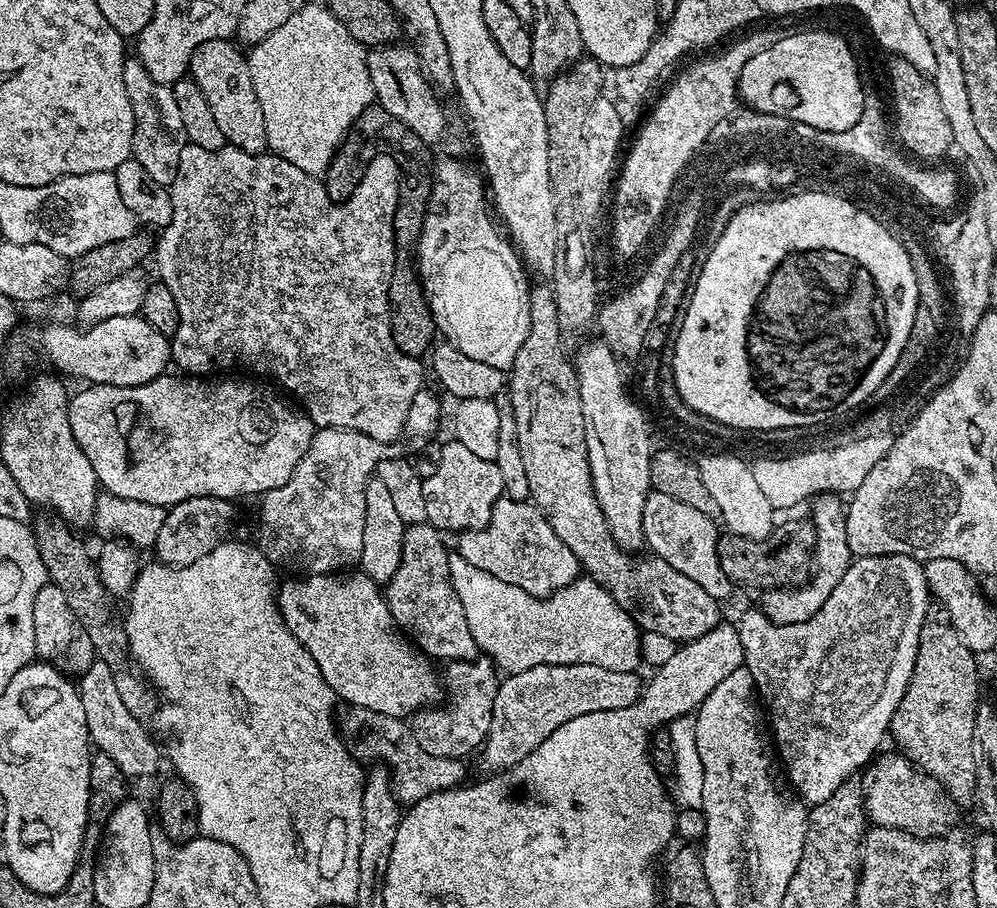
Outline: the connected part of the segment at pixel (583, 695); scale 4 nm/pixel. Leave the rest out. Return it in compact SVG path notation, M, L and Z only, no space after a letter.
M543 664L505 675L500 681L498 698L494 698L490 734L482 745L485 773L513 768L570 718L598 714L598 710L622 710L638 702L642 681L636 675L632 670L610 670L597 664Z

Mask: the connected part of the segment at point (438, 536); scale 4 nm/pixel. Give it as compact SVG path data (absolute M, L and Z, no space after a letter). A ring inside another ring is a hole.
M432 524L409 525L404 532L402 562L384 593L397 625L426 656L443 662L475 660L480 649L470 632L462 602L452 586L450 550L443 539L443 533Z

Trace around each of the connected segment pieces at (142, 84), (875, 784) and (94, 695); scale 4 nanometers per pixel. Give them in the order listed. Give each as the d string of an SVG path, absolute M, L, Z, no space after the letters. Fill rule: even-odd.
M135 58L125 59L122 79L125 82L126 94L130 98L130 106L134 110L134 138L132 139L132 156L142 167L146 169L146 174L154 178L154 182L170 186L178 174L178 158L182 158L182 150L186 143L182 117L178 106L174 102L174 94L167 84L159 84L142 66L142 62Z
M900 752L877 755L861 773L865 815L877 827L905 829L924 839L947 835L960 818L964 807L970 804L963 793L947 791L943 784L922 772Z
M96 659L90 670L78 677L78 691L82 698L82 710L86 710L89 741L99 751L114 758L125 778L154 775L160 768L162 748L156 745L155 738L144 729L145 721L126 710L126 702L122 702L118 695L118 685L114 683L114 674L110 674L110 666Z

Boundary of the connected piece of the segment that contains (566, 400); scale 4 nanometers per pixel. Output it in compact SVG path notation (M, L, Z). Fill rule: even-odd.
M547 283L531 289L530 298L530 334L522 342L522 350L514 358L510 369L510 395L514 422L518 422L518 446L522 446L522 462L526 462L526 478L530 481L530 500L543 512L550 526L566 546L578 558L583 571L600 587L605 588L616 599L620 607L625 608L629 616L645 633L662 634L677 642L687 642L702 638L721 623L721 605L694 578L686 578L670 562L658 556L645 555L645 560L635 560L608 531L608 523L602 514L602 506L596 497L592 485L592 471L588 461L588 443L586 442L586 418L582 414L582 398L578 394L576 365L570 359L564 335L558 326L556 299Z

